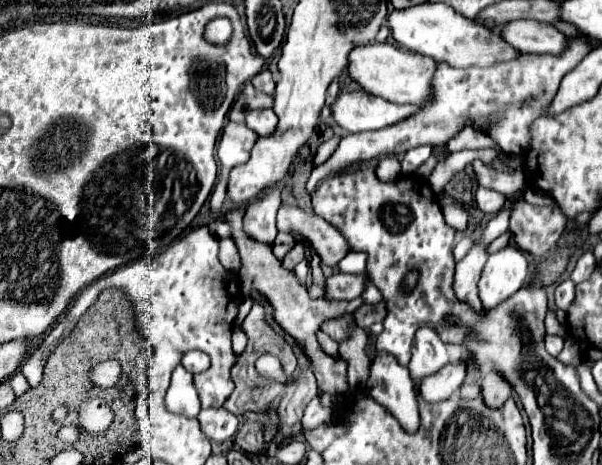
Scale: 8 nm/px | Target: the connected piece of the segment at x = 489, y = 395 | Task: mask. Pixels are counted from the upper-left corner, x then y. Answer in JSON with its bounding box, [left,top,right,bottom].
[482,373,512,409]

